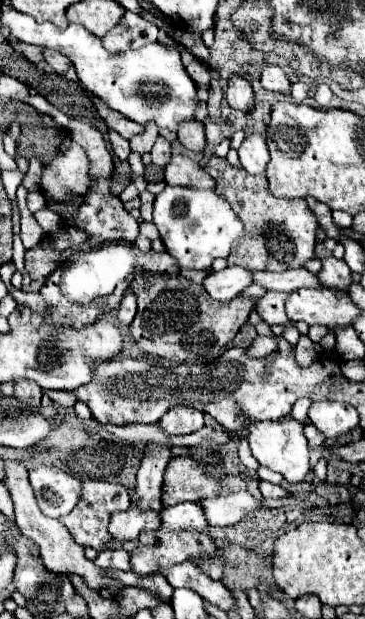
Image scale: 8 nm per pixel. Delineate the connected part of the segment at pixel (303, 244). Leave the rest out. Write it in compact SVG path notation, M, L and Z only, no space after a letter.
M220 157L210 159L206 173L216 181L214 191L230 203L246 227L246 237L228 257L228 267L240 265L246 269L288 271L304 267L304 263L314 257L316 233L320 225L304 199L278 199L270 195L266 177L248 175L246 171L232 167L226 159Z

